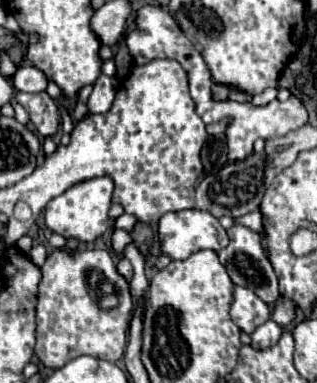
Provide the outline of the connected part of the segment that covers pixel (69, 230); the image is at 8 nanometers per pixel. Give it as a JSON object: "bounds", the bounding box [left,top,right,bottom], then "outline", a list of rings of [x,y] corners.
{"bounds":[45,178,113,242],"outline":[[[93,178],[79,182],[65,190],[61,196],[53,198],[45,206],[45,224],[51,232],[61,234],[63,238],[73,238],[79,242],[93,242],[103,232],[109,228],[109,206],[111,206],[111,192],[113,192],[113,182],[111,178]]]}

